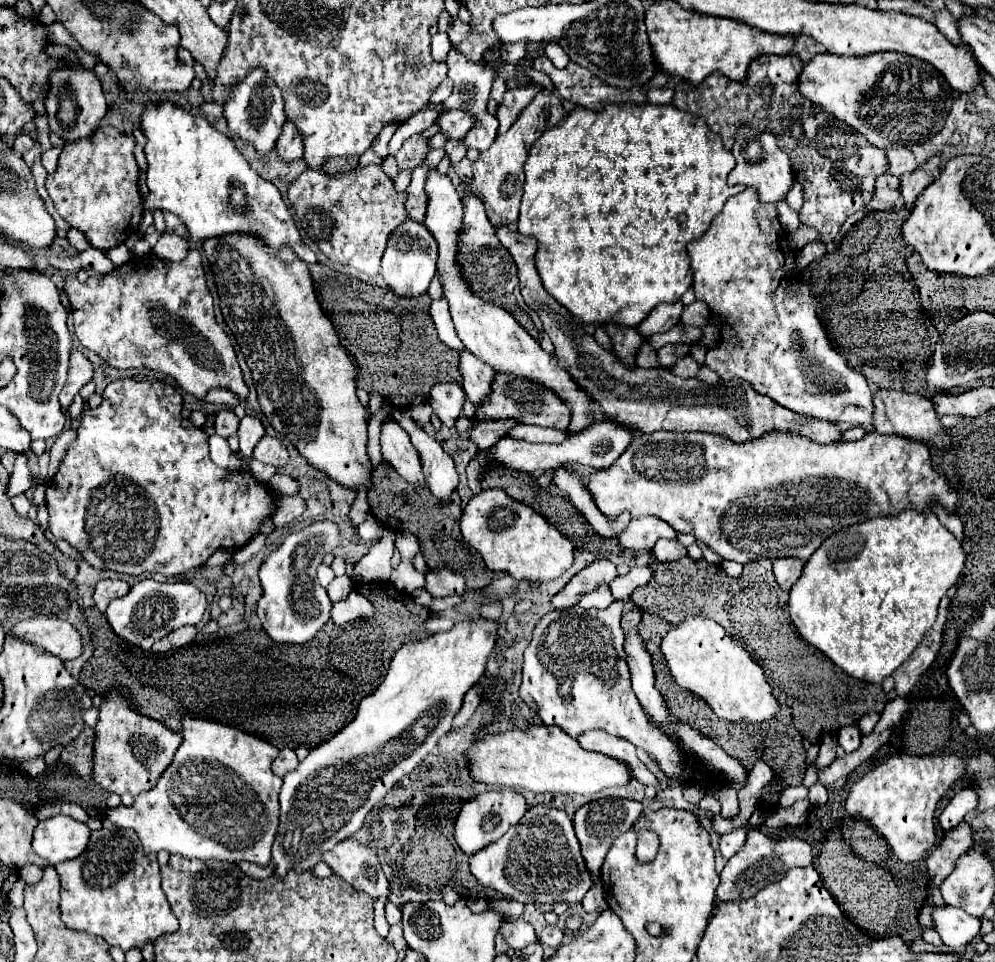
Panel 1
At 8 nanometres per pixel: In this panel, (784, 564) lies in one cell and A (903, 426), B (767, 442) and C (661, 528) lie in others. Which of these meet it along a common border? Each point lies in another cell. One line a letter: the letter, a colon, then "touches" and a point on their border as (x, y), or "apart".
A: apart
B: touches (789, 558)
C: apart

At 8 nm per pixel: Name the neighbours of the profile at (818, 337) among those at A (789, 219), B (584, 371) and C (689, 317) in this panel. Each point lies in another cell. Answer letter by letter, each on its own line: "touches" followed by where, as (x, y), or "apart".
A: touches (779, 221)
B: touches (776, 401)
C: touches (705, 304)

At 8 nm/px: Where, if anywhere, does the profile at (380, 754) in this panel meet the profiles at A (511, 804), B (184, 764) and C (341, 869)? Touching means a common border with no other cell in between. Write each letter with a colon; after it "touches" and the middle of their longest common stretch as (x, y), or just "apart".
A: apart
B: touches (278, 818)
C: touches (335, 846)

